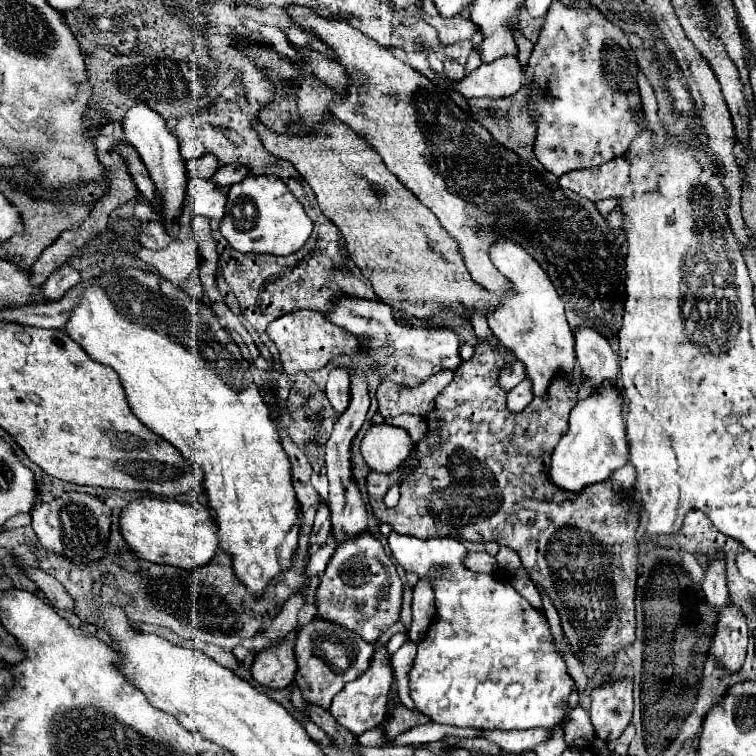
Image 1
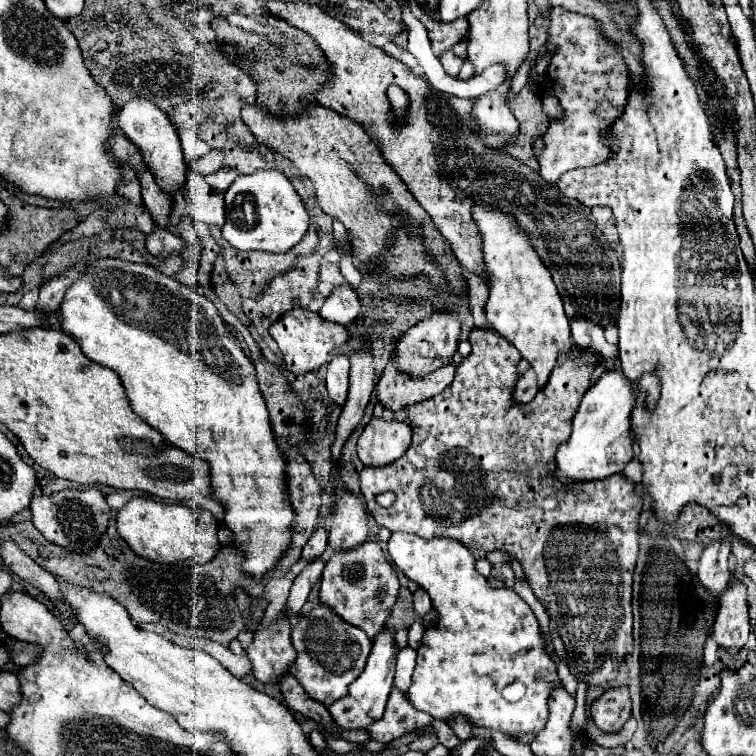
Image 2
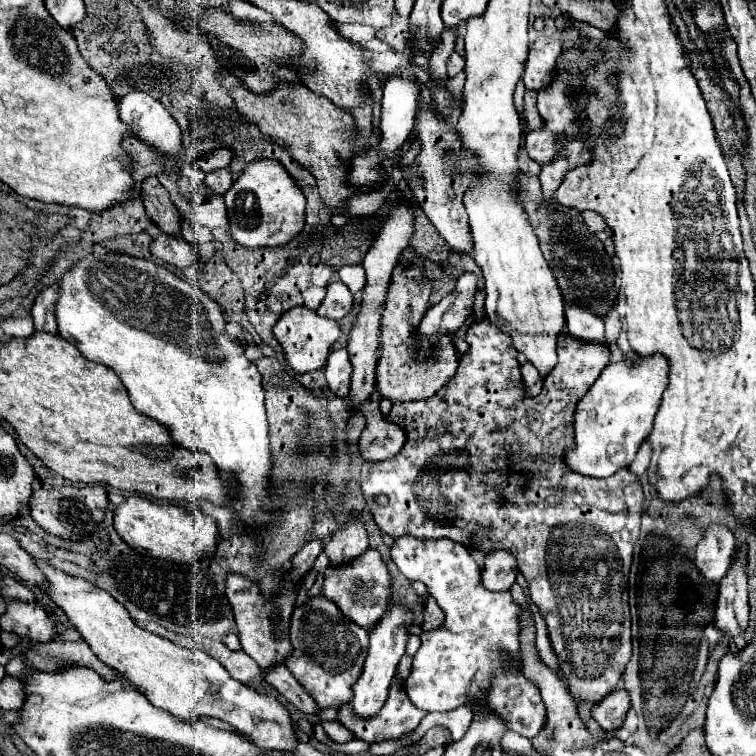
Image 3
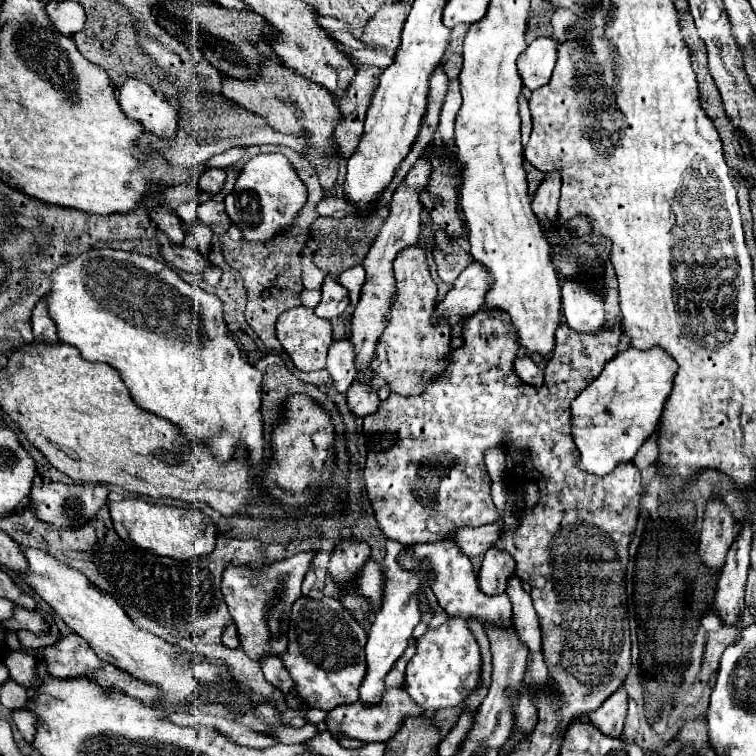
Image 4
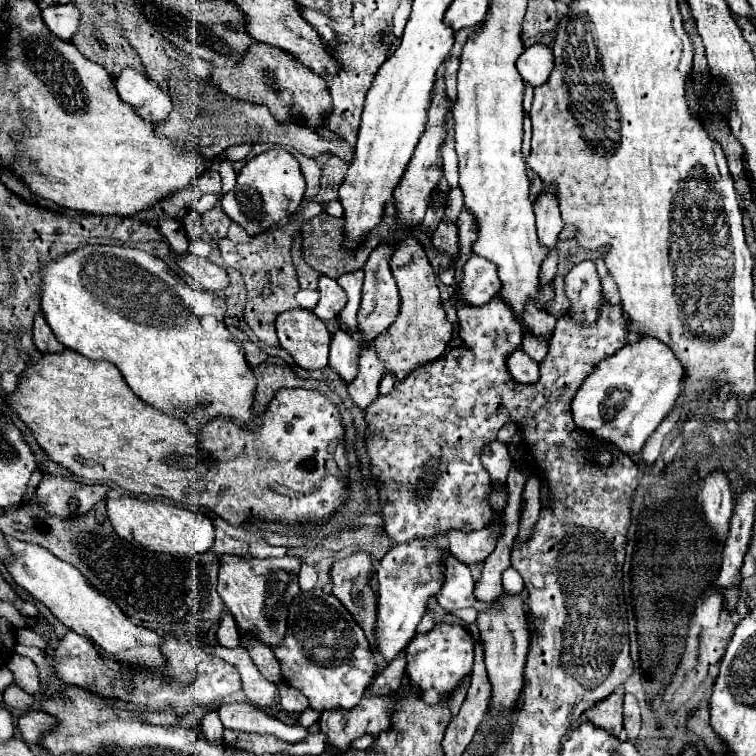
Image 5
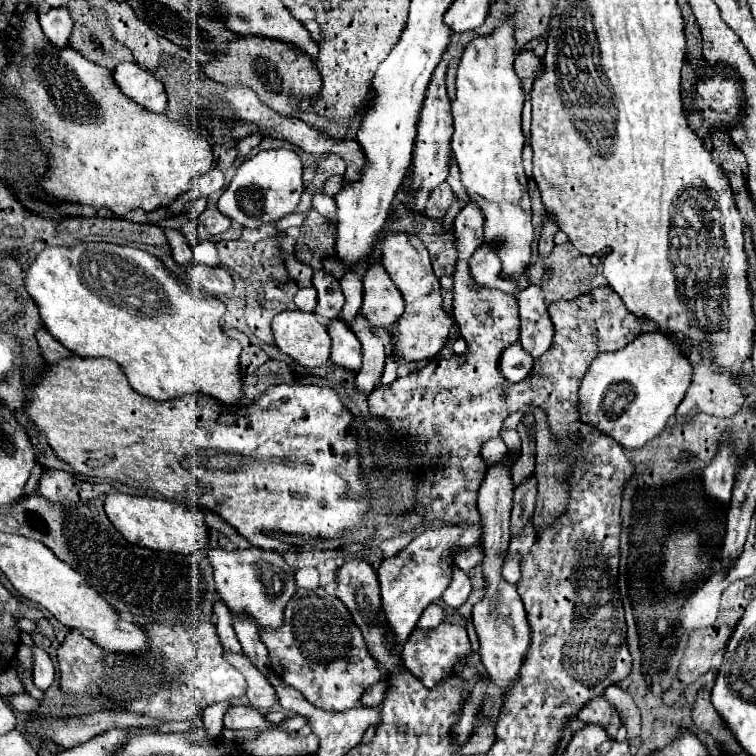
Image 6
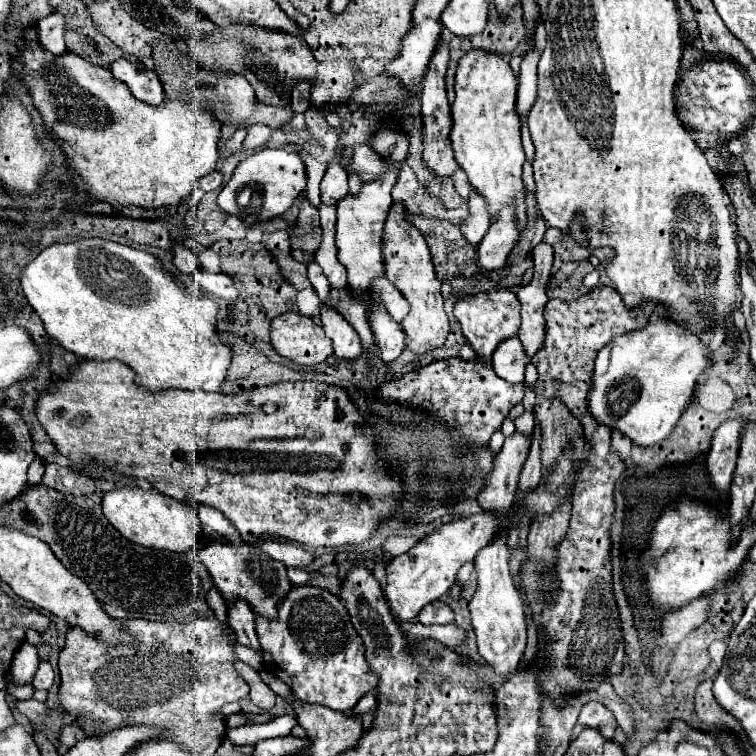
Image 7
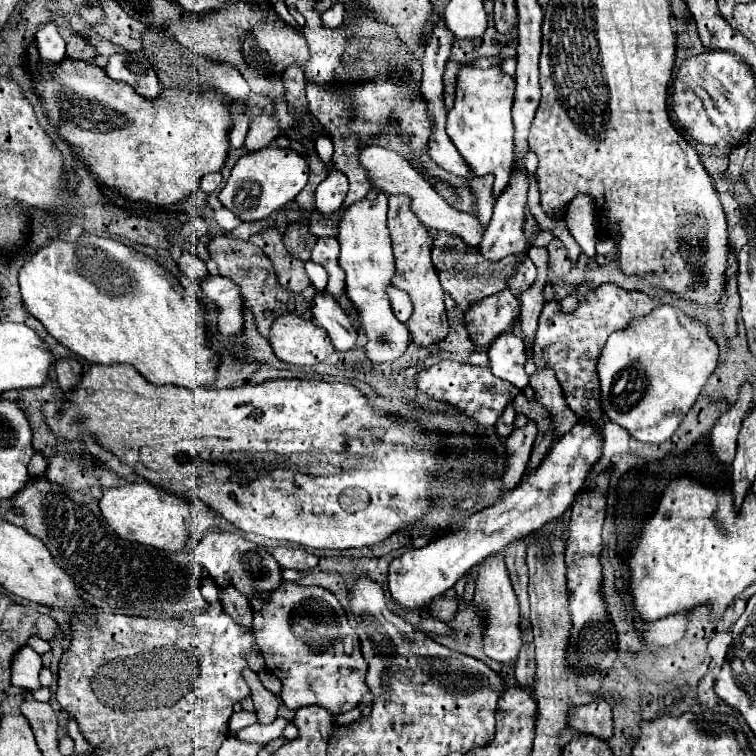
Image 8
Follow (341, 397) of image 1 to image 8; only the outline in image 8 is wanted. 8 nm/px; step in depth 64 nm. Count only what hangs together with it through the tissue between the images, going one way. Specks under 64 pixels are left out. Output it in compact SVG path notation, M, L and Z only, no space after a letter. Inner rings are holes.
M316 292L312 300L312 316L328 332L336 350L344 352L356 344L356 338L358 338L356 326L352 320L348 320L346 312L338 308L332 294Z

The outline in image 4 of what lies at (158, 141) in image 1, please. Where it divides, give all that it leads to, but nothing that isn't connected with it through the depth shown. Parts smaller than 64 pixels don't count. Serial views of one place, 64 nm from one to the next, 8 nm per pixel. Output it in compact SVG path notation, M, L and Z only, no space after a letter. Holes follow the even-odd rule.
M128 78L118 88L118 102L124 112L138 120L148 132L156 132L164 138L174 136L176 130L176 110L170 102L158 96L152 86L142 80Z

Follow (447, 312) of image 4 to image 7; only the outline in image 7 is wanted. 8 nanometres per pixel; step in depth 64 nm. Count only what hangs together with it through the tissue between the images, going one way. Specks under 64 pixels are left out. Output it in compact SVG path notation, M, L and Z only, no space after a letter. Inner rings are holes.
M504 208L504 212L500 212L500 216L496 216L496 220L492 220L490 230L486 232L482 242L478 244L478 266L486 268L486 270L504 268L508 254L518 244L518 238L520 238L520 230L516 228L516 216L512 216L512 208Z

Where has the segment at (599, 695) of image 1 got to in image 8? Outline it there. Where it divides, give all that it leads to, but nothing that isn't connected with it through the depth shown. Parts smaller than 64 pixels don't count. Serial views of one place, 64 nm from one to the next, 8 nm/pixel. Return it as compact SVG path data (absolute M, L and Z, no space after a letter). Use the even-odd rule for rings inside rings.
M604 700L572 706L568 710L566 726L576 730L578 734L588 734L600 740L608 740L612 736L612 710Z

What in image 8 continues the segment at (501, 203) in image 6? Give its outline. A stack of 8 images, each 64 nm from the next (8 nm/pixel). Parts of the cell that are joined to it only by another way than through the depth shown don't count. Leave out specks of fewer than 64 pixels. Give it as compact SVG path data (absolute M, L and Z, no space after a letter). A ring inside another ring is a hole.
M462 64L458 72L456 86L456 102L448 114L446 132L460 152L460 156L468 162L474 176L494 174L494 194L506 188L508 178L512 174L512 152L514 152L514 124L512 124L512 100L514 100L516 82L512 76L500 72L498 66L490 66L488 70L470 68Z

